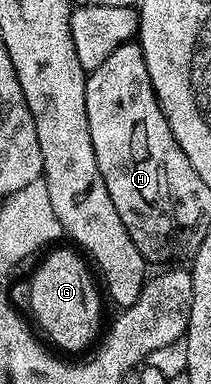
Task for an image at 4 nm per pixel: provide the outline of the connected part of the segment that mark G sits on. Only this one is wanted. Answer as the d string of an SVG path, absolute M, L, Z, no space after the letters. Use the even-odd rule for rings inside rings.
M52 252L30 276L30 312L36 315L40 328L64 352L80 352L97 343L100 328L100 292L88 273L88 268L72 252Z

